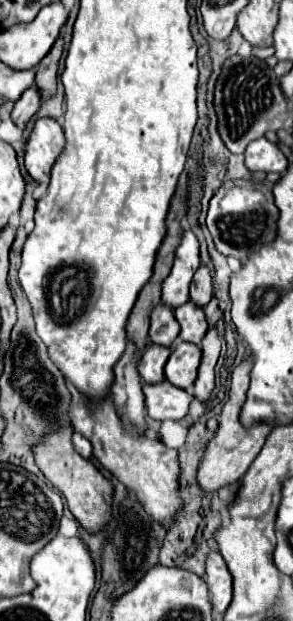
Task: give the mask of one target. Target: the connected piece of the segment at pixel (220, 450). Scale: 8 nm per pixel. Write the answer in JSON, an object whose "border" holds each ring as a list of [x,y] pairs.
{"border":[[[250,358],[234,368],[232,378],[230,378],[228,400],[226,400],[226,404],[220,412],[220,418],[218,418],[218,430],[216,430],[214,438],[204,448],[204,456],[200,460],[200,468],[198,468],[198,476],[196,476],[198,486],[204,494],[212,494],[212,492],[218,492],[224,486],[236,484],[244,476],[244,472],[250,468],[252,460],[262,450],[262,446],[266,442],[266,436],[272,430],[272,426],[266,426],[266,424],[256,424],[250,430],[244,430],[244,426],[238,420],[240,408],[246,402],[246,390],[248,390],[248,382],[250,382],[250,378],[248,378],[250,368],[252,368]]]}

